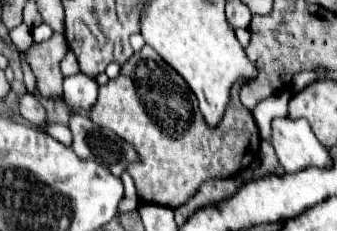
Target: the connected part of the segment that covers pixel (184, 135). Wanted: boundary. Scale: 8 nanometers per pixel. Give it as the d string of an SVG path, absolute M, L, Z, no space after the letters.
M145 45L123 63L117 79L109 79L107 85L99 87L99 99L91 107L89 117L135 147L139 161L127 171L135 179L139 199L143 203L177 209L185 205L205 181L233 177L257 159L261 137L251 111L239 101L239 87L241 83L231 89L231 103L221 125L209 129L193 91L181 75Z

